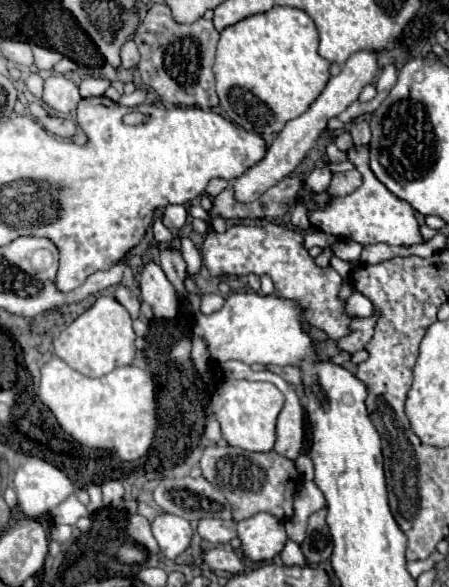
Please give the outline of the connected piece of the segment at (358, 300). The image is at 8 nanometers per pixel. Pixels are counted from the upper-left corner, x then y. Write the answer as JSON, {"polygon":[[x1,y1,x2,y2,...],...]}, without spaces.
{"polygon":[[354,292,346,302,344,302,344,312,348,316,372,316,374,308,368,298,364,298,360,292]]}

